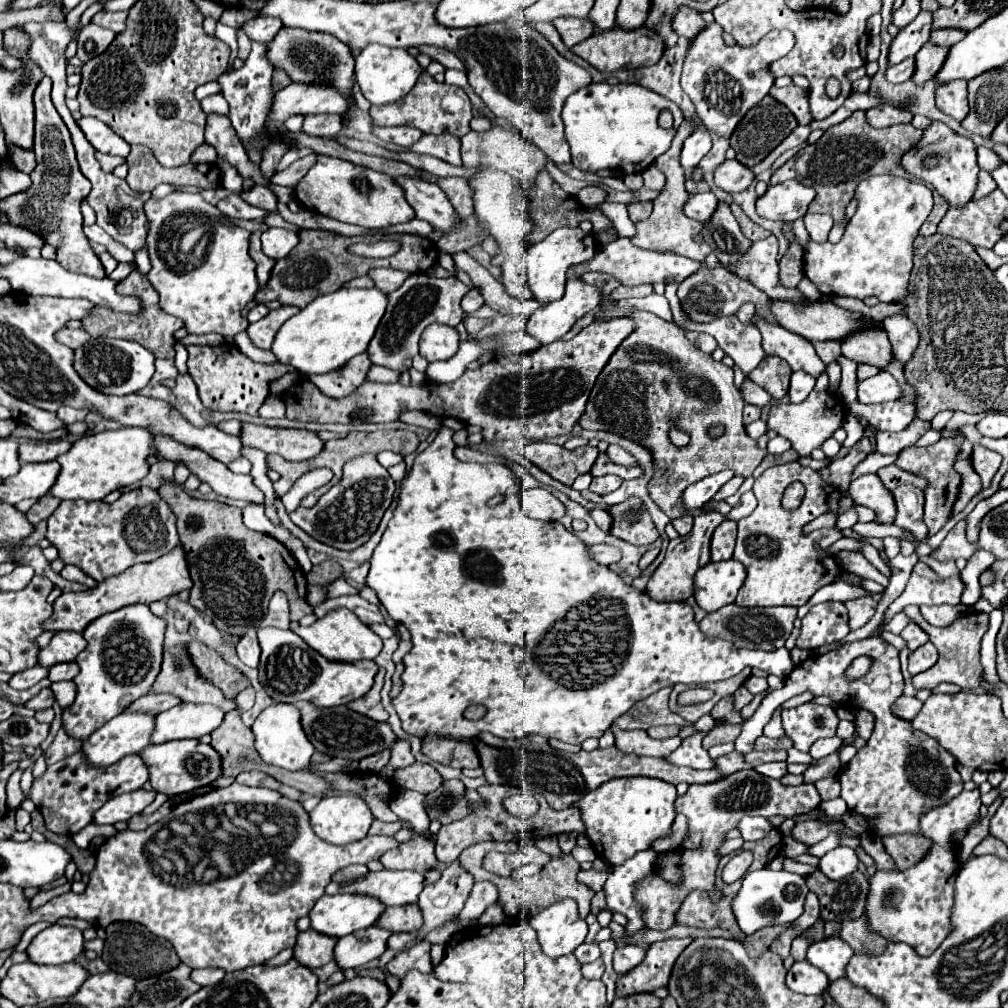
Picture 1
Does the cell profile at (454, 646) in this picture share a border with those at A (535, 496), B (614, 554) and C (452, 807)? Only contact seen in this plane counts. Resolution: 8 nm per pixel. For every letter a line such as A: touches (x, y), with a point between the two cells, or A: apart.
A: touches (531, 516)
B: touches (595, 560)
C: apart

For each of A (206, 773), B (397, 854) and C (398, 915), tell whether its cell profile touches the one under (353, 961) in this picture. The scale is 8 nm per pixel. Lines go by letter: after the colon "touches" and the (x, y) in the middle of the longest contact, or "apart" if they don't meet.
A: apart
B: apart
C: touches (383, 928)

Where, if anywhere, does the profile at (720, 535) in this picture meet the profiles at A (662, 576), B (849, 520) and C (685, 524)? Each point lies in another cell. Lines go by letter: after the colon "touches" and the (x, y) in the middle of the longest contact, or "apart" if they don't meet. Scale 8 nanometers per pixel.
A: touches (719, 524)
B: apart
C: apart

